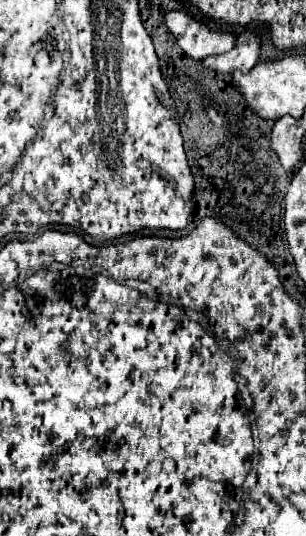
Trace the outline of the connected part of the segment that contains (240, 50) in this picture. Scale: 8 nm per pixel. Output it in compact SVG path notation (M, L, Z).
M243 32L237 36L235 48L231 52L207 56L203 60L203 66L219 74L233 74L235 70L241 70L245 74L255 66L257 60L259 60L259 40L253 32Z

